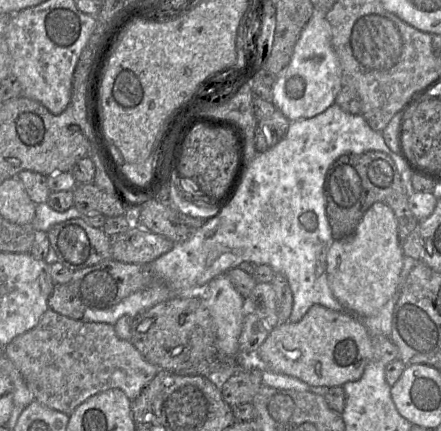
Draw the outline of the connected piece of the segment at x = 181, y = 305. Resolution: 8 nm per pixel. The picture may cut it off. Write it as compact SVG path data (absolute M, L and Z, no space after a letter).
M203 290L194 295L179 295L143 311L132 320L130 342L159 371L183 375L203 375L216 380L241 369L251 368L253 355L227 356L217 345L216 329L205 306Z

